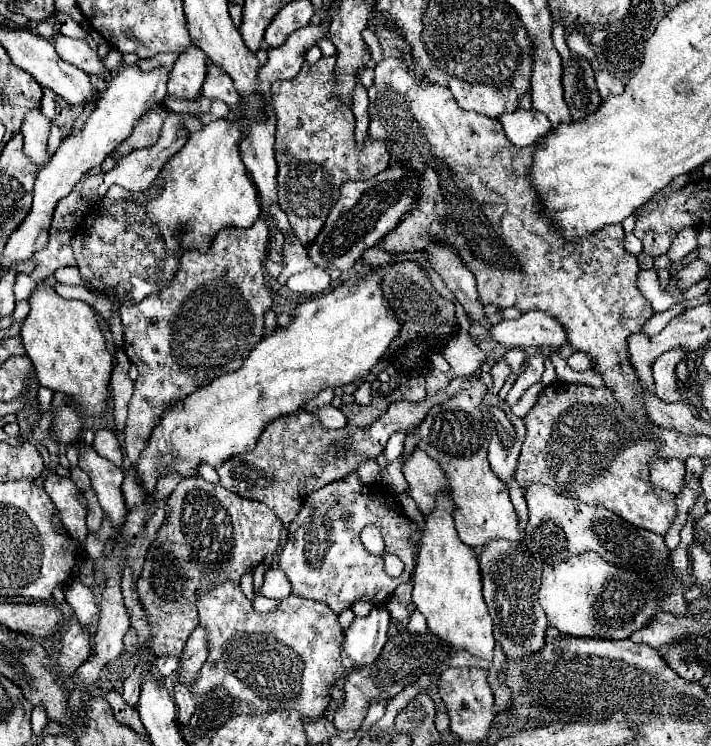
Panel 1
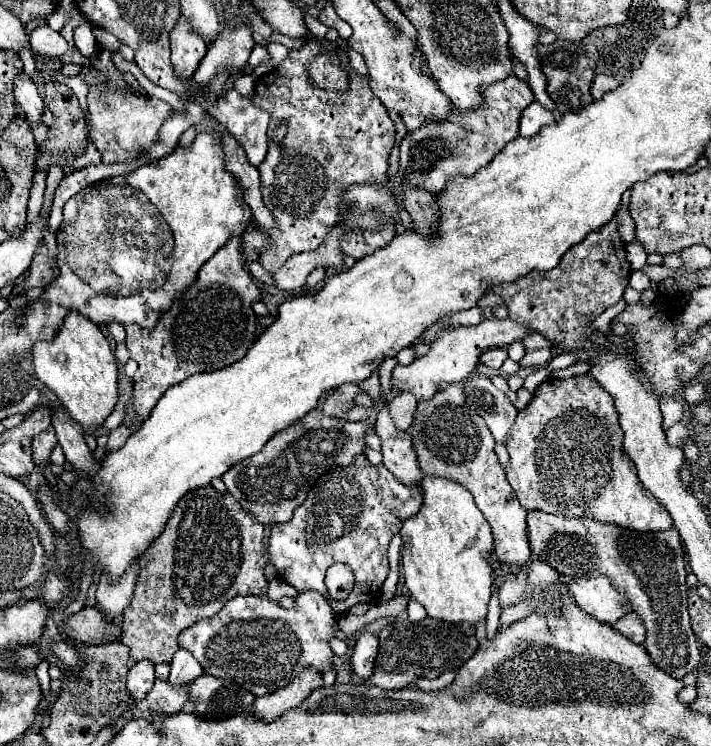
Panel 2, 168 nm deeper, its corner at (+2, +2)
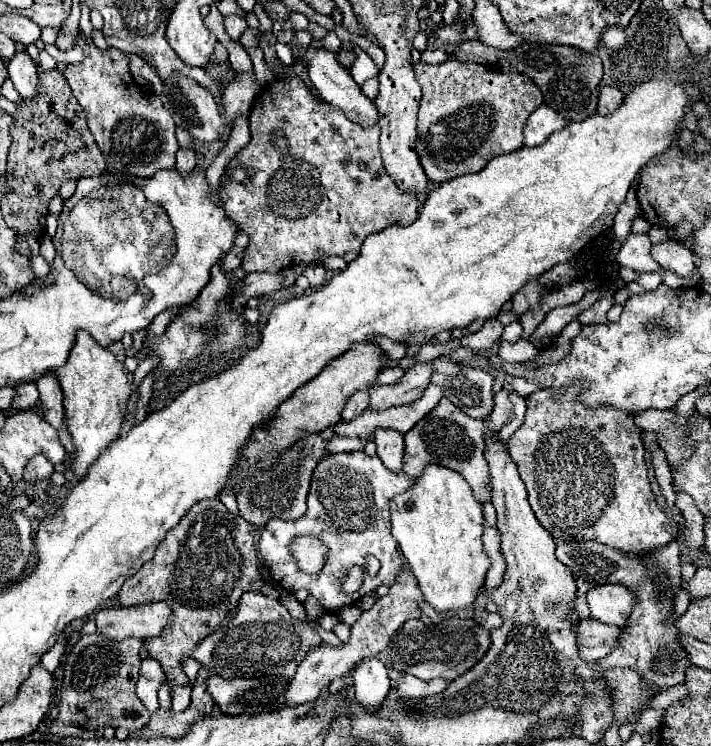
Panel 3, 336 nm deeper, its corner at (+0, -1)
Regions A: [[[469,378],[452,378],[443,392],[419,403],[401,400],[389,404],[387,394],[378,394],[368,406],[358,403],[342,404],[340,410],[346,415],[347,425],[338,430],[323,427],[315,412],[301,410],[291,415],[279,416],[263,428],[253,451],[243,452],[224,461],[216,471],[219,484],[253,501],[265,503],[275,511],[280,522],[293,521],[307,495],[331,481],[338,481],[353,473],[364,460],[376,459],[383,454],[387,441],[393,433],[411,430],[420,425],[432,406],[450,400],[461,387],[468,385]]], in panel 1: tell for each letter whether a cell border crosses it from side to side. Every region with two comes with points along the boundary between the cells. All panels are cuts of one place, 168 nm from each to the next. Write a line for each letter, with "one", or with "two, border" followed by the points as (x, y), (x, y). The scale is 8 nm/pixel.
A: two, border (389, 404), (387, 409), (368, 426), (360, 427), (347, 424)

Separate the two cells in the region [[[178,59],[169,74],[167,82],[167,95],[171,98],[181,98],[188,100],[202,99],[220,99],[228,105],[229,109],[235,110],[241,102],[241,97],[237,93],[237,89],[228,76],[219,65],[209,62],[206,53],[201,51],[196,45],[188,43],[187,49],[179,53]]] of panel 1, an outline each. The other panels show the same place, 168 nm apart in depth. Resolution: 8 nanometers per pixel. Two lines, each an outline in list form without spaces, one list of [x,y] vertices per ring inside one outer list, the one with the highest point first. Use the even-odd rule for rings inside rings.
[[[191,43],[179,54],[169,74],[167,95],[171,98],[197,100],[201,96],[209,58]]]
[[[207,62],[206,78],[202,84],[202,99],[220,99],[228,105],[229,109],[235,110],[241,102],[241,97],[237,93],[237,89],[228,76],[219,65],[213,62]]]

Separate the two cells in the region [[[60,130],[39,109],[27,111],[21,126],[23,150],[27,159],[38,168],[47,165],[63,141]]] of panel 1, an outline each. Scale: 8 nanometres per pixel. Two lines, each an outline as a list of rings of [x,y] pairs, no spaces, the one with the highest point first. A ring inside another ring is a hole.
[[[39,109],[27,111],[24,115],[21,126],[24,154],[38,168],[47,165],[51,158],[47,152],[50,130],[51,120],[45,117]]]
[[[51,124],[51,130],[50,130],[50,135],[47,139],[47,146],[49,152],[49,157],[53,157],[55,152],[58,150],[58,146],[62,143],[63,141],[63,136],[62,136],[62,131],[60,131],[60,127],[57,127],[57,125]]]

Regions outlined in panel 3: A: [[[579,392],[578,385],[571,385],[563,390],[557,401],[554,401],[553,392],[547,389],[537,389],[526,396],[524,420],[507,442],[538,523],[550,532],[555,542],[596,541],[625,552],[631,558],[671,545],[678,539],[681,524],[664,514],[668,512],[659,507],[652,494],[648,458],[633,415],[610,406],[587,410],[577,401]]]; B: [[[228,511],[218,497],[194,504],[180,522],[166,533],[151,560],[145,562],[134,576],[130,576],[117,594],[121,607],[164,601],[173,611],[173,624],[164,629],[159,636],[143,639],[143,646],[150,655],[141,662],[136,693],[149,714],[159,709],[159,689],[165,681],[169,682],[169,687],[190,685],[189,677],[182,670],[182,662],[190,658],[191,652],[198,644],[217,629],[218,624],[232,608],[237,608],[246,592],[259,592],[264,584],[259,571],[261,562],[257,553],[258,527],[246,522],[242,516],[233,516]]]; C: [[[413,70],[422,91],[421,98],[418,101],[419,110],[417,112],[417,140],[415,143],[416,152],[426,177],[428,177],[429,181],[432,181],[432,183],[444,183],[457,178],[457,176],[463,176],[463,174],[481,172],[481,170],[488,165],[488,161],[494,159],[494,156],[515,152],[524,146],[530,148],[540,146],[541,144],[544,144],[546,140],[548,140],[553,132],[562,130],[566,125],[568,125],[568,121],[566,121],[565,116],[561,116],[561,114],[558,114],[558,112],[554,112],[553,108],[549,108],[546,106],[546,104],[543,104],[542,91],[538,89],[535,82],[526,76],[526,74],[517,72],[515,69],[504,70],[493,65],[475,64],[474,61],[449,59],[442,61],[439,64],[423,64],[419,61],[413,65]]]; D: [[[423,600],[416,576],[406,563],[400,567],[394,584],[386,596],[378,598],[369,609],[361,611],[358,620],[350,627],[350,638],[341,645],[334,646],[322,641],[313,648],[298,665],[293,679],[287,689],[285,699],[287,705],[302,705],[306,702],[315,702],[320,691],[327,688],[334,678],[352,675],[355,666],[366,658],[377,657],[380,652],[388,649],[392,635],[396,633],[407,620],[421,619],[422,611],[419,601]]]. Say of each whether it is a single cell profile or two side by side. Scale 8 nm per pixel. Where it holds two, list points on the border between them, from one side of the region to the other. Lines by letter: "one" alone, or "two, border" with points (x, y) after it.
A: one
B: two, border (148, 657), (152, 657), (161, 666), (166, 680)
C: two, border (542, 104), (525, 120), (522, 128), (523, 143), (525, 145)
D: one

